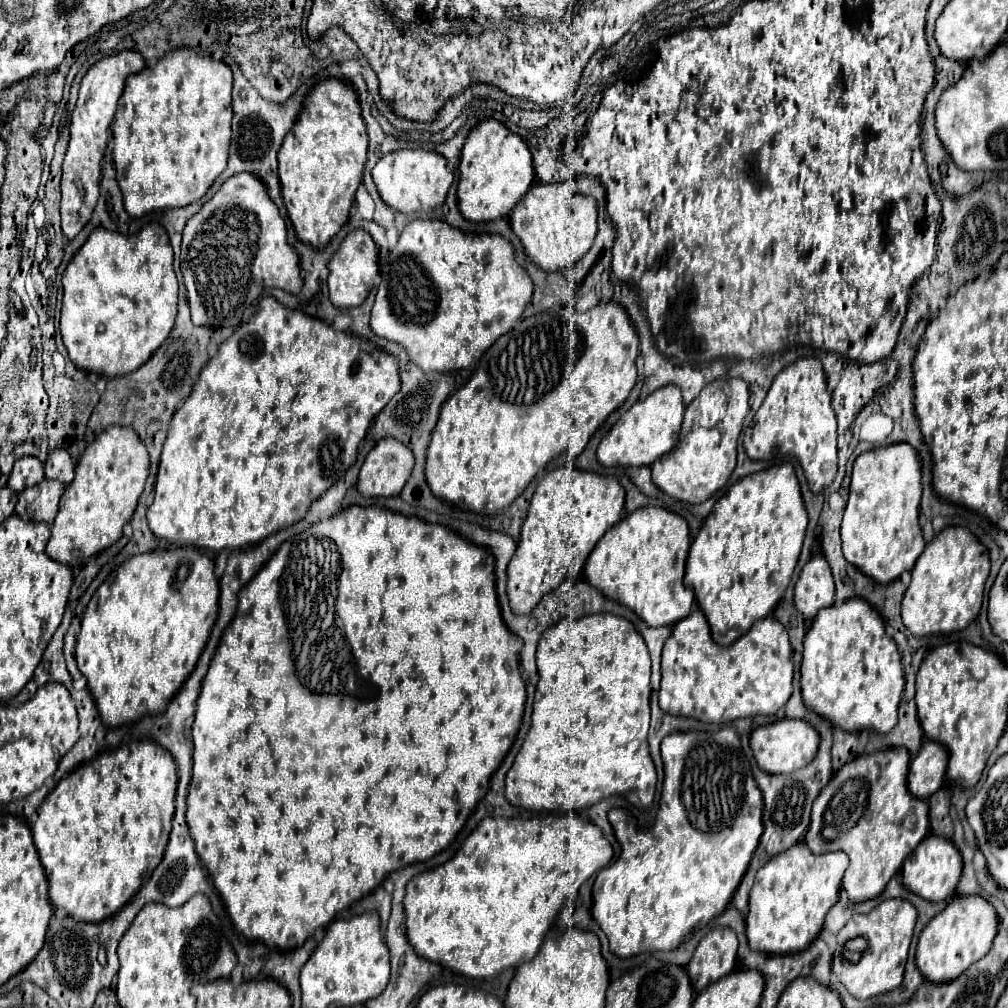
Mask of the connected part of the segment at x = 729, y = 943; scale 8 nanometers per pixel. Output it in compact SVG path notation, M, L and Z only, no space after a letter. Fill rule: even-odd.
M721 927L707 933L699 941L687 965L693 989L703 991L707 985L729 975L735 967L735 957L737 957L737 935L733 929Z

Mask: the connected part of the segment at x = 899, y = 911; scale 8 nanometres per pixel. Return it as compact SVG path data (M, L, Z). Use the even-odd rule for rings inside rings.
M885 899L867 915L853 915L837 933L833 975L855 999L871 999L901 987L915 919L917 911L909 901Z

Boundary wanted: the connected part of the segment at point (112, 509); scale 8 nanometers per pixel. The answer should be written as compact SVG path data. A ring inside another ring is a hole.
M121 425L107 427L101 435L95 437L93 443L87 445L85 453L81 455L75 467L75 479L71 481L71 485L65 487L65 493L59 503L59 513L51 525L51 539L45 549L47 555L59 563L75 567L75 565L81 565L83 559L111 547L121 537L123 525L131 519L137 507L137 501L143 493L147 475L149 475L149 455L143 441L135 433L135 429L121 427Z

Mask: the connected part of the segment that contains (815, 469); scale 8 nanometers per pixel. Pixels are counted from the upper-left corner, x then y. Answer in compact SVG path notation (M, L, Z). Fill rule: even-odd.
M803 357L787 365L755 413L753 437L745 447L749 459L771 459L775 453L795 455L807 475L813 493L831 485L837 473L837 419L831 407L827 377L817 357Z

